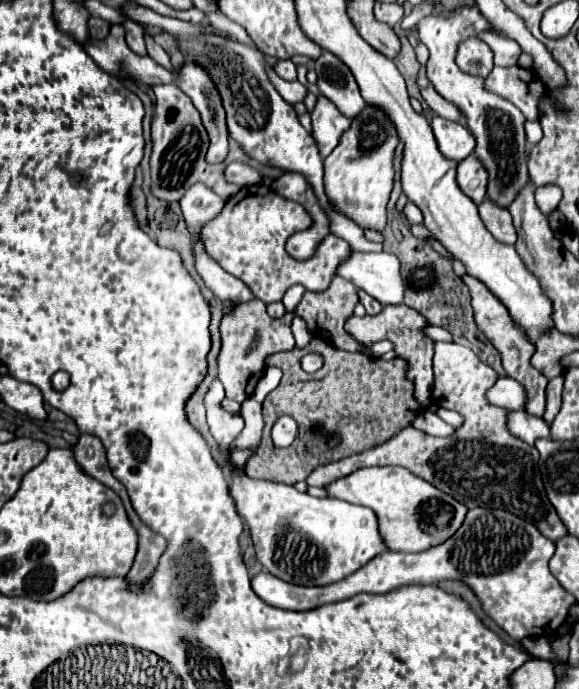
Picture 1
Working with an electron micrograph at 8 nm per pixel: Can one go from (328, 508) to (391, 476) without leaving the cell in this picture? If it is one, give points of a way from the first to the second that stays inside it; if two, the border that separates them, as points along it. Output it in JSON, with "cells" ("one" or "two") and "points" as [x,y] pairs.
{"cells":"two","points":[[329,496],[347,501],[347,503],[352,503],[353,505],[372,509],[377,514],[379,531],[388,550]]}

